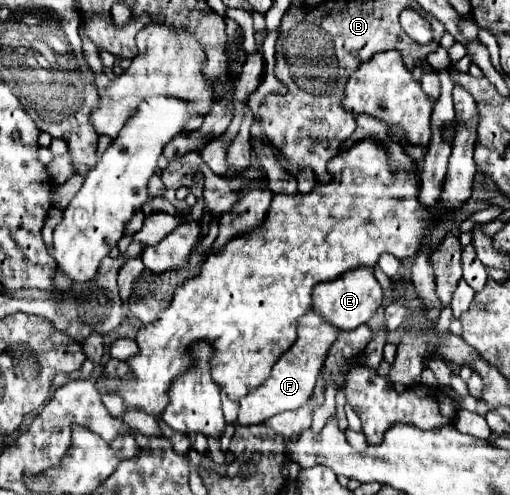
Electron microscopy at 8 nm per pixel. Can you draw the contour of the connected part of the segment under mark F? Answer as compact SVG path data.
M314 310L309 311L298 319L297 341L291 345L291 349L287 349L279 361L275 363L269 379L255 387L255 391L247 393L239 405L239 419L237 425L259 425L265 419L281 413L281 411L293 411L299 409L301 405L307 403L307 399L313 395L319 371L323 369L325 357L329 347L337 341L339 329L335 325L327 323Z

